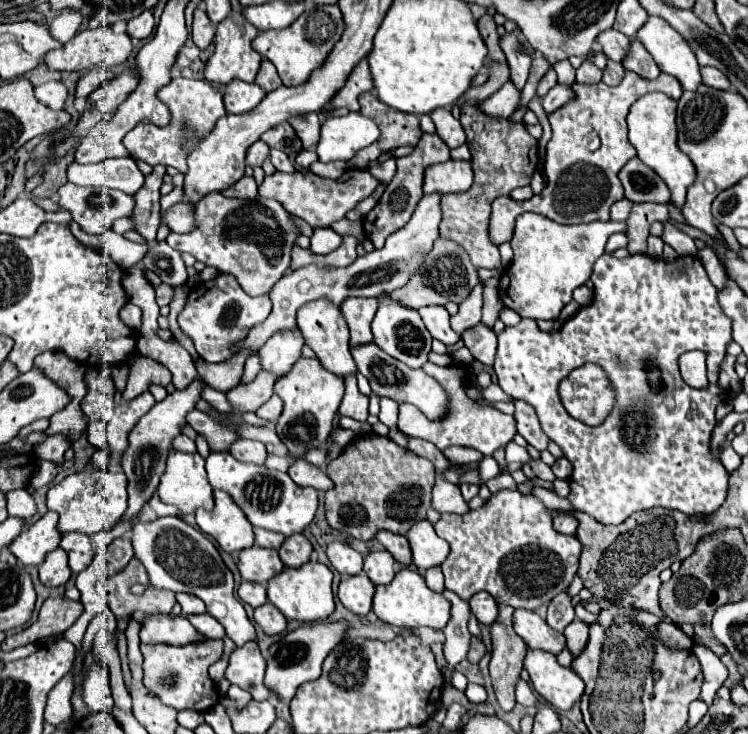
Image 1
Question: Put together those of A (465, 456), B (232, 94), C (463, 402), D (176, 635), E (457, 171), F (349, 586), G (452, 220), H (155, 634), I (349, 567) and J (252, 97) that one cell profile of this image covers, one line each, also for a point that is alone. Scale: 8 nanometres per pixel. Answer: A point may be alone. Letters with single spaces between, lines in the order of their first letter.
A
B J
C
D H
E
F
G
I

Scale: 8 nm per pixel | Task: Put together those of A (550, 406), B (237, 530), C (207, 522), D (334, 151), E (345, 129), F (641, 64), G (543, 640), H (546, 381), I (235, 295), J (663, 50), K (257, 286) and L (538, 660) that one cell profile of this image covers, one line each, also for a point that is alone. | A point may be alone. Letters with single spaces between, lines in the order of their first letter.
A H
B C
D E
F
G
I
J
K
L

